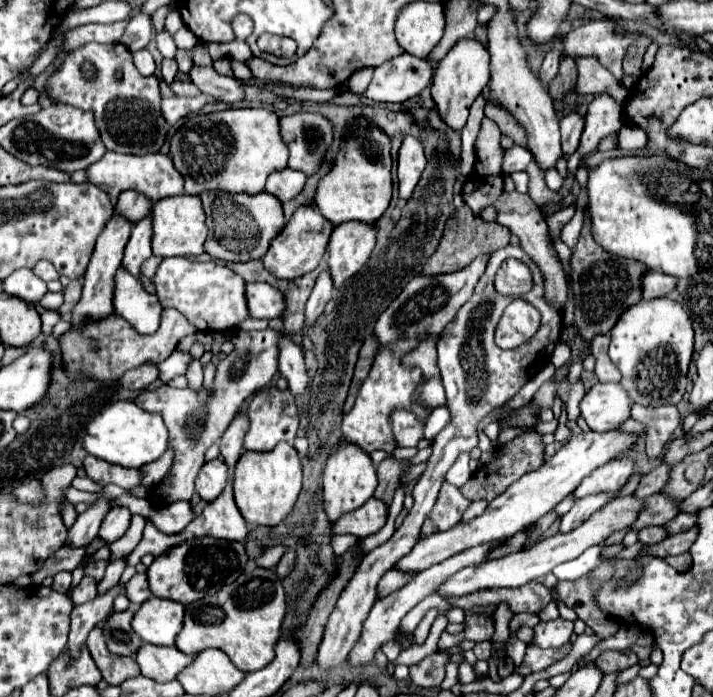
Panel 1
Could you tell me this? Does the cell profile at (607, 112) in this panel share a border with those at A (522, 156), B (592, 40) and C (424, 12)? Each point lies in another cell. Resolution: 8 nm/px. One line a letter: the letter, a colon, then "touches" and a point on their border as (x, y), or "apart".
A: apart
B: apart
C: apart

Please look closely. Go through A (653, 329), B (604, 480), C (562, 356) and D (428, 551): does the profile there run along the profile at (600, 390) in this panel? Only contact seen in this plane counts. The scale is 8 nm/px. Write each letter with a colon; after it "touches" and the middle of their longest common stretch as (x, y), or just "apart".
A: touches (626, 391)
B: apart
C: apart
D: touches (604, 431)

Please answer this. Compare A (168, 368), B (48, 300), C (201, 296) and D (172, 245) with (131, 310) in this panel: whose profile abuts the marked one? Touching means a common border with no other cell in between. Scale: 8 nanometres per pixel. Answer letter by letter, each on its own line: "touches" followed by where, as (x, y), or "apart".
A: apart
B: apart
C: touches (159, 302)
D: apart

